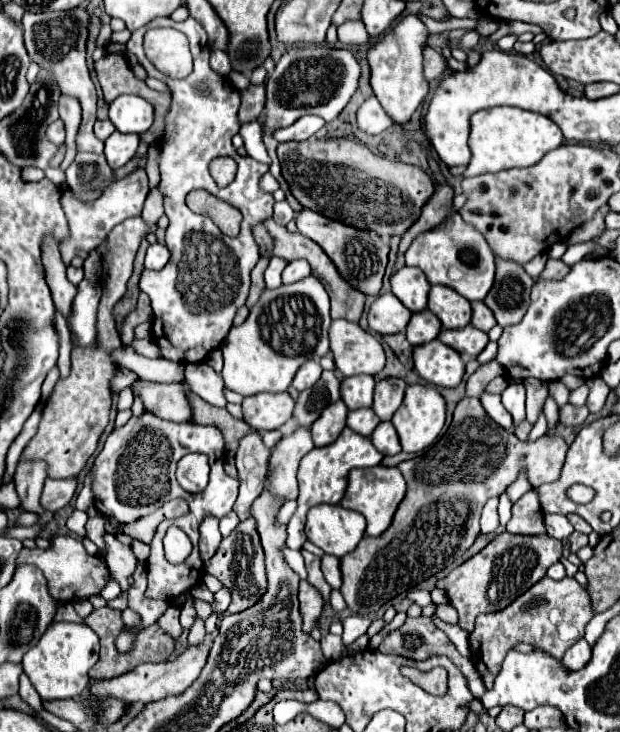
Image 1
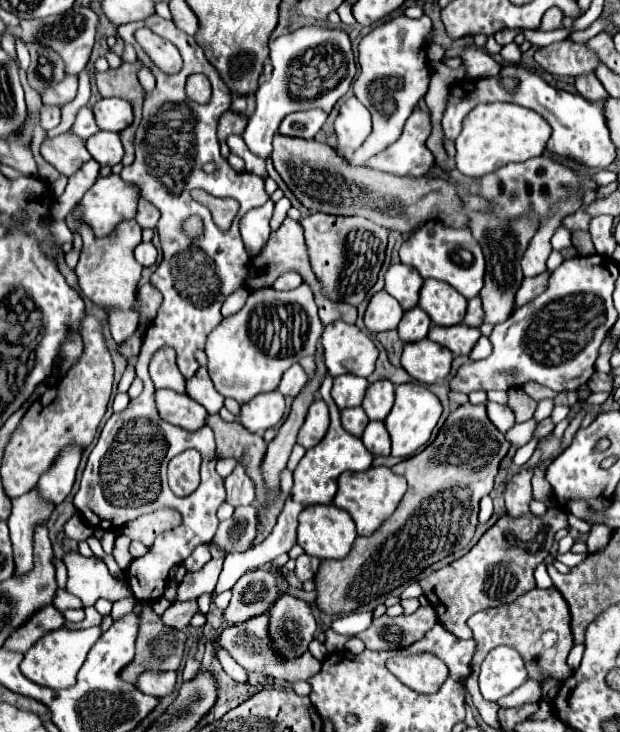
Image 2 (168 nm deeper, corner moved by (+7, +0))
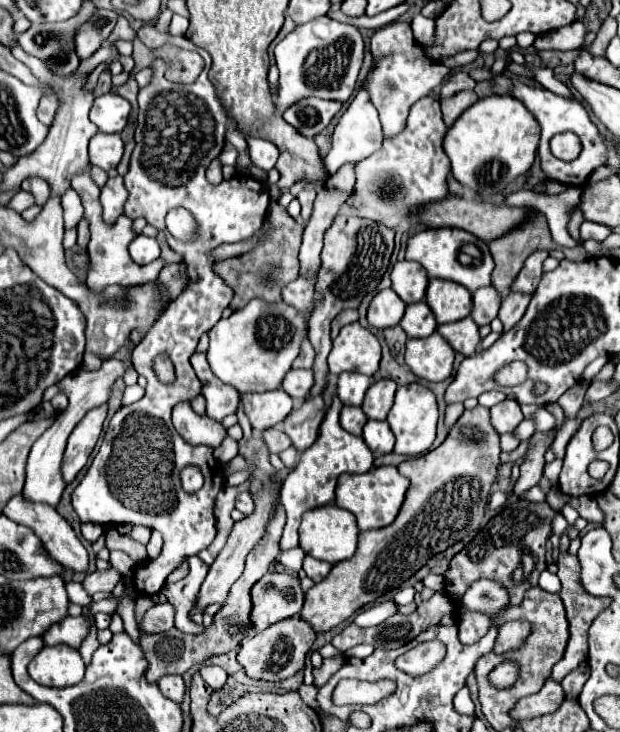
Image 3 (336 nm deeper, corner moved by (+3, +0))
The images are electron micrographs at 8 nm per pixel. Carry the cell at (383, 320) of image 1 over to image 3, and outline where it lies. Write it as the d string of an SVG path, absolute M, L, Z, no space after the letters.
M383 289L373 297L367 309L367 321L377 329L385 329L397 325L403 313L405 313L405 303L401 301L401 297L393 289Z

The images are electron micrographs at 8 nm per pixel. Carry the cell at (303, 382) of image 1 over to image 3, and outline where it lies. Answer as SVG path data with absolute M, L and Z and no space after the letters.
M291 369L283 379L283 389L293 399L307 399L311 387L313 387L313 369Z

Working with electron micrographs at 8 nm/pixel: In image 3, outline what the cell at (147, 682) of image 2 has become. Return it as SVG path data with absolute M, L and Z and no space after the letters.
M167 675L167 677L159 679L157 685L159 685L161 693L163 693L167 699L171 699L171 701L175 701L175 703L181 703L181 701L183 701L183 695L185 695L183 677L179 677L179 675Z

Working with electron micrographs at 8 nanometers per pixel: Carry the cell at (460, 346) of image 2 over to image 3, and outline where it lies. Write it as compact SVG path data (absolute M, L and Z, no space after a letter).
M465 317L461 321L453 321L453 323L443 323L437 327L437 333L443 335L447 339L447 343L463 355L473 355L477 343L481 341L479 337L479 327L471 317Z

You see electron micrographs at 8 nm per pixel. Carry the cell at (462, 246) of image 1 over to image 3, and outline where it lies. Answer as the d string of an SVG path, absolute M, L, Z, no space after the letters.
M457 227L425 229L417 235L413 235L407 243L405 259L421 263L429 277L439 277L439 279L449 279L449 281L461 283L469 291L491 285L491 273L495 267L495 261L491 261L487 243L481 241L479 237L471 235L469 231L463 231Z

